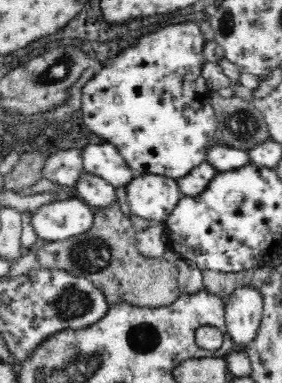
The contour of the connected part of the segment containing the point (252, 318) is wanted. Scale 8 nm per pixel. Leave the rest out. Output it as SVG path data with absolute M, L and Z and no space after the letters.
M237 287L225 300L224 320L236 348L244 350L257 336L264 310L263 294L258 287Z

